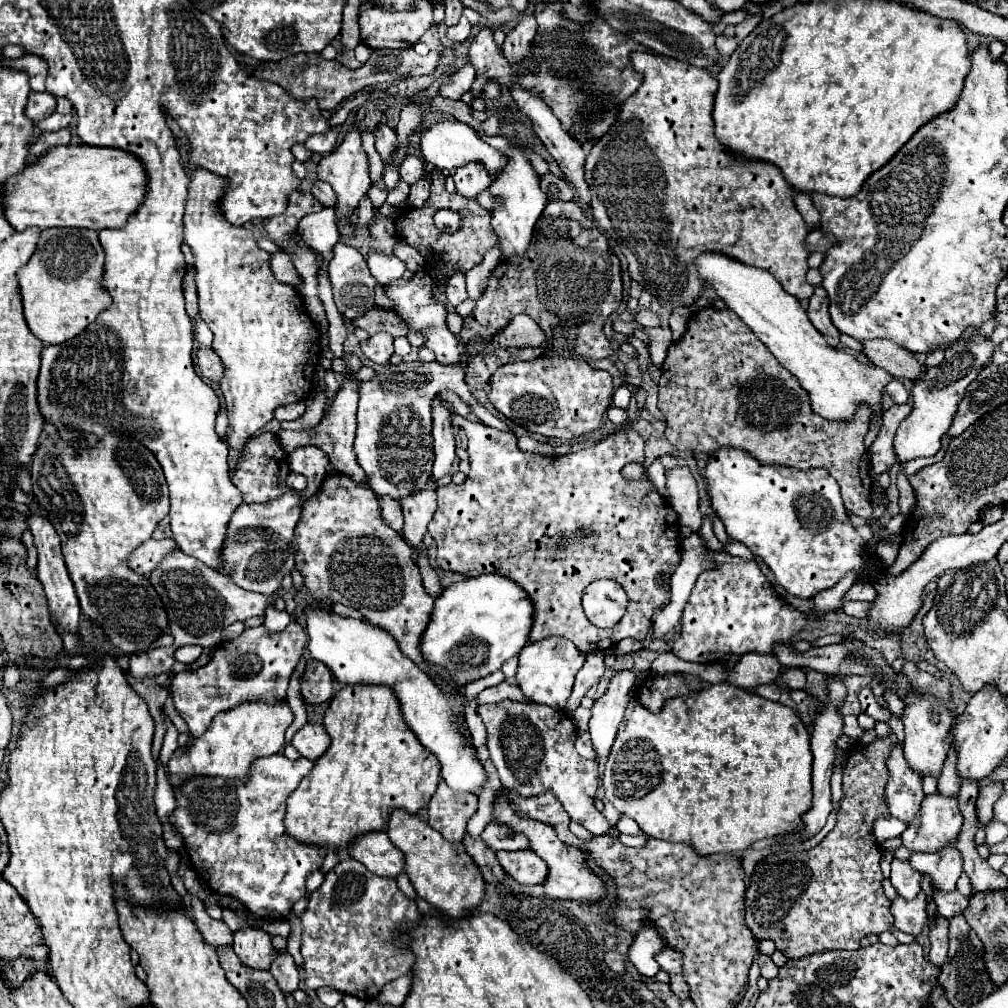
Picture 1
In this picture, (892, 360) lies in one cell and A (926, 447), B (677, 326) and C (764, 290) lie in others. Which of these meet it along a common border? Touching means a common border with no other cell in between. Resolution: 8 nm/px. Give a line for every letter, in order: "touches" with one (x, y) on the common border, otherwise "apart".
A: touches (920, 376)
B: apart
C: touches (883, 369)

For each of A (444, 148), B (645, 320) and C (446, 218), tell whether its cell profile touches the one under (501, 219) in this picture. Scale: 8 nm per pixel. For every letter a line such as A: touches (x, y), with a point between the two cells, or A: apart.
A: touches (505, 166)
B: apart
C: apart

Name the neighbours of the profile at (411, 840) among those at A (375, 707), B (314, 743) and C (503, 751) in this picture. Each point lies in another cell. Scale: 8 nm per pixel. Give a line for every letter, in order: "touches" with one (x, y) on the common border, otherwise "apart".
A: touches (396, 810)
B: apart
C: apart

